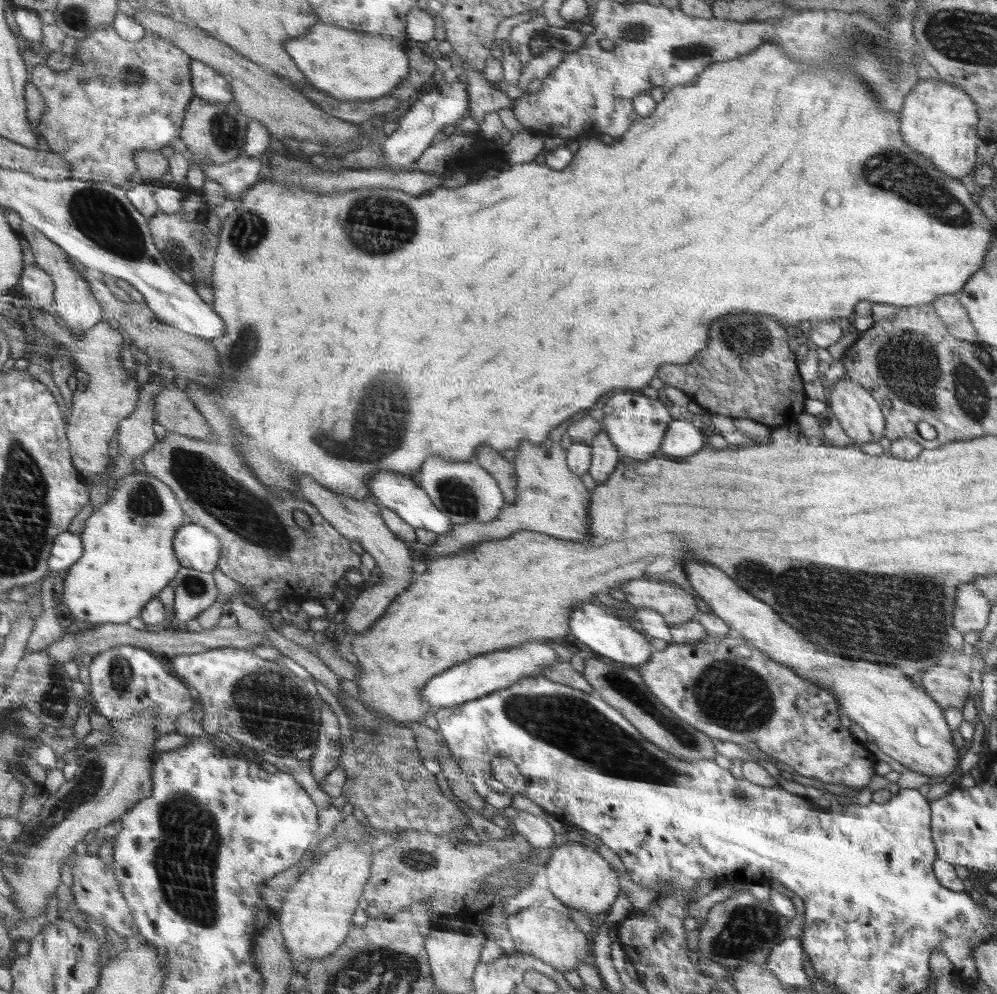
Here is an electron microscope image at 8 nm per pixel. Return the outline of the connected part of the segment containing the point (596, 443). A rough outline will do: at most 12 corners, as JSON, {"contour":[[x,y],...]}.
{"contour":[[604,430],[590,445],[588,473],[597,485],[615,470],[620,453]]}

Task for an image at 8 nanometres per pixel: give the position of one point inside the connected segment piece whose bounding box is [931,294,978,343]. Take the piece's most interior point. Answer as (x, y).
(953, 314)

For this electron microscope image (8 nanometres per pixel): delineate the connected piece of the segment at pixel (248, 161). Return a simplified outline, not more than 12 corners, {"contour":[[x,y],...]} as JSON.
{"contour":[[261,154],[229,164],[203,165],[207,177],[231,194],[258,183]]}

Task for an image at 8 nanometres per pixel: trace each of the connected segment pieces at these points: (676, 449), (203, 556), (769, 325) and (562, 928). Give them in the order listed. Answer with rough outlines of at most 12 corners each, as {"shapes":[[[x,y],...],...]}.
{"shapes":[[[672,420],[663,440],[666,454],[683,459],[705,444],[701,429]],[[200,524],[180,528],[184,567],[213,573],[223,542]],[[772,316],[712,324],[659,377],[706,412],[772,429],[806,401]],[[529,906],[508,916],[514,948],[563,973],[590,956],[568,915]]]}

